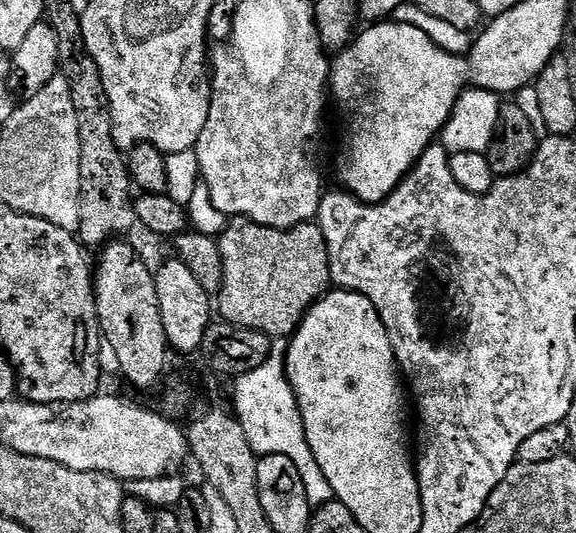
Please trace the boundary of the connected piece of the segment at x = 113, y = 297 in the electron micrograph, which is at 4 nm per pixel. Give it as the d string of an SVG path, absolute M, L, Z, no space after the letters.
M126 239L111 240L98 254L98 265L96 261L92 276L98 325L103 338L112 345L120 359L119 374L122 377L126 376L138 389L157 390L166 373L168 346L164 323L160 319L154 273Z

